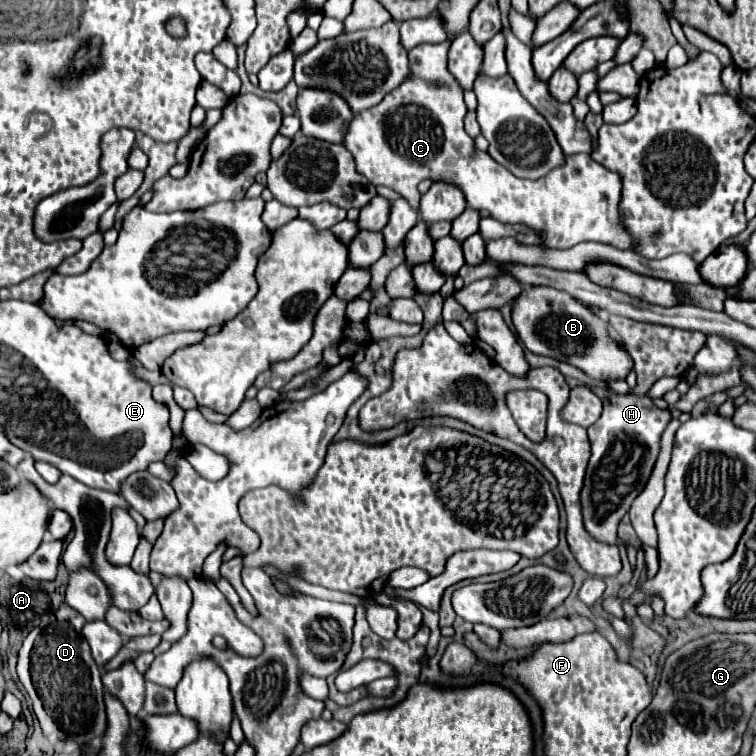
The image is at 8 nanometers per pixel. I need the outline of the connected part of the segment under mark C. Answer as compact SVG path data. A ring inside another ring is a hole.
M445 40L441 44L419 44L409 50L409 62L413 68L413 80L401 84L389 92L381 104L355 114L351 126L345 134L343 146L353 154L357 162L357 172L363 174L371 184L381 184L393 188L401 198L405 198L415 212L419 212L419 190L417 184L425 178L433 182L445 180L449 184L457 184L467 198L467 204L477 210L487 210L491 218L503 224L523 222L529 228L537 228L545 232L547 248L571 248L579 242L603 242L617 250L633 250L635 242L631 234L625 230L621 214L617 210L621 200L621 176L605 170L591 156L569 156L569 164L565 168L555 168L549 176L541 180L525 180L513 176L507 168L497 164L487 152L475 148L473 138L463 128L463 118L467 114L467 106L463 102L463 88L447 70L447 52L451 42Z

